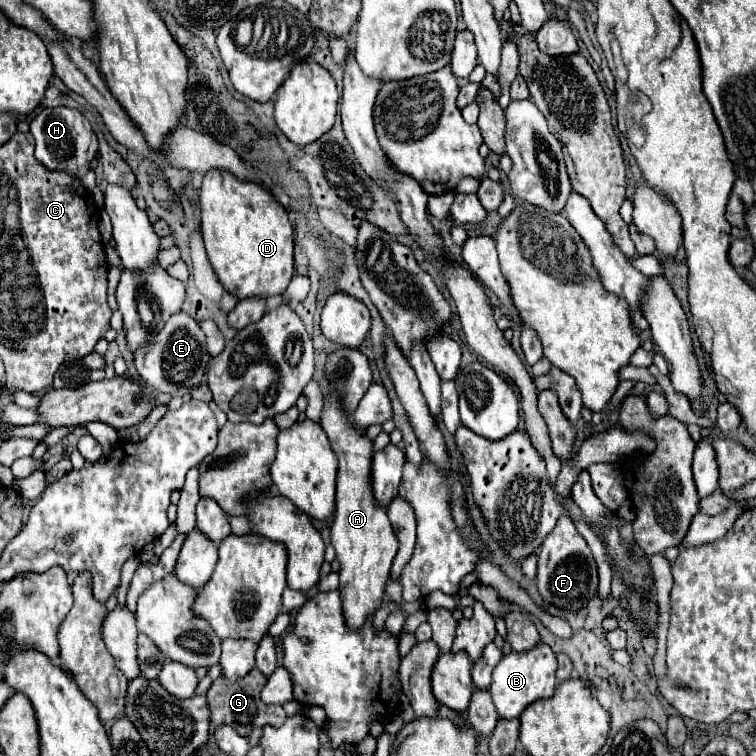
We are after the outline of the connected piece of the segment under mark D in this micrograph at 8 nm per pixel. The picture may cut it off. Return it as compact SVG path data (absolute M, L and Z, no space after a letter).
M207 172L201 194L201 234L223 288L239 298L279 296L293 278L293 226L287 210L267 188L235 180L231 172Z

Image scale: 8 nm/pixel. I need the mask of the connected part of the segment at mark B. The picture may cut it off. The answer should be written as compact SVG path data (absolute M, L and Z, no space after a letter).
M537 644L531 650L509 652L507 656L503 656L503 660L499 660L499 664L495 666L493 682L489 688L497 714L505 720L511 720L511 718L521 716L521 712L531 702L541 700L541 698L551 698L553 690L557 686L555 670L557 670L557 658L547 644Z

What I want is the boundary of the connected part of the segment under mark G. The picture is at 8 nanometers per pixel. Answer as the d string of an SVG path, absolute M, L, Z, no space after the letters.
M253 668L243 680L239 682L229 682L227 678L219 676L213 686L207 692L207 700L209 700L209 708L211 708L211 734L215 732L215 728L219 728L221 724L229 724L231 728L235 728L241 736L247 736L253 728L259 726L281 726L285 722L285 710L281 706L275 704L265 704L261 700L261 690L267 682L267 676L263 676L263 672L259 672L257 668Z

